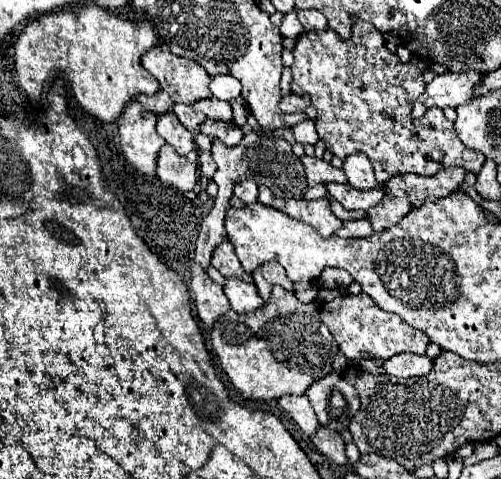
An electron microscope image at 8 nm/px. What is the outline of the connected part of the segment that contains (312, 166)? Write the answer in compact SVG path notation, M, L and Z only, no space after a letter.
M308 155L300 157L300 161L304 165L304 173L306 173L308 187L312 187L316 183L330 183L330 181L334 181L334 183L346 183L344 171L332 167L326 161L320 161L320 159L308 157Z

